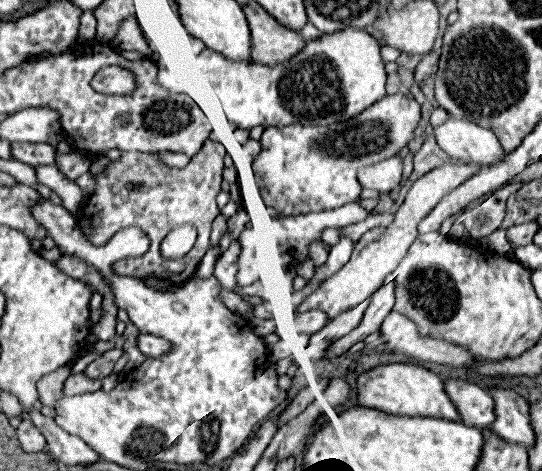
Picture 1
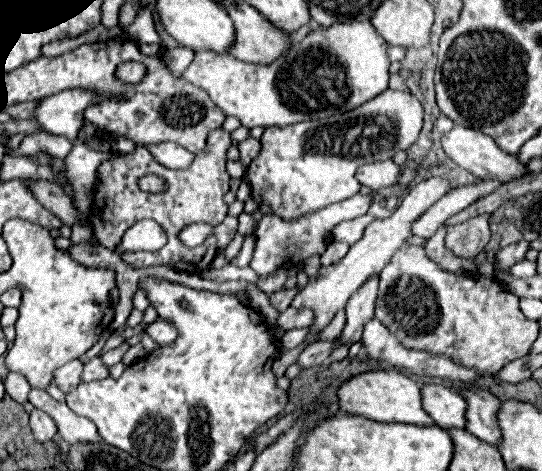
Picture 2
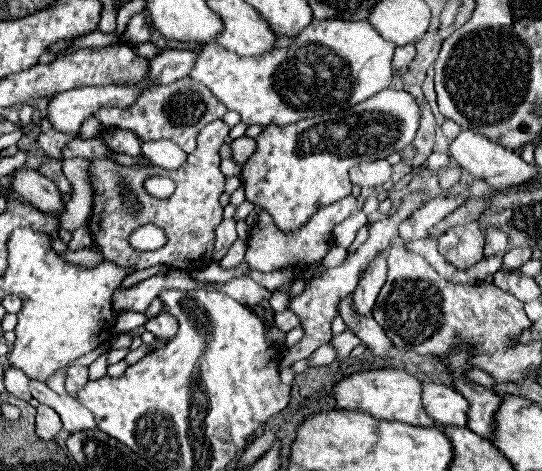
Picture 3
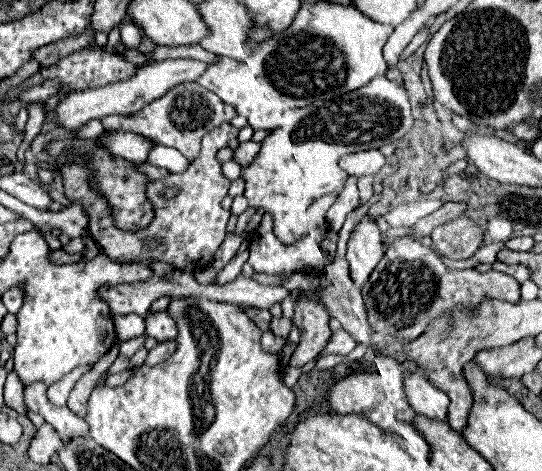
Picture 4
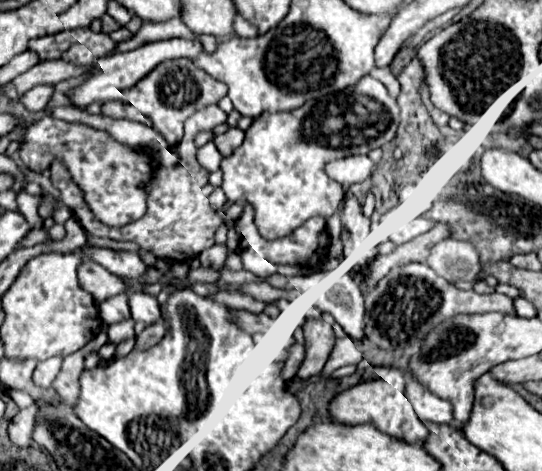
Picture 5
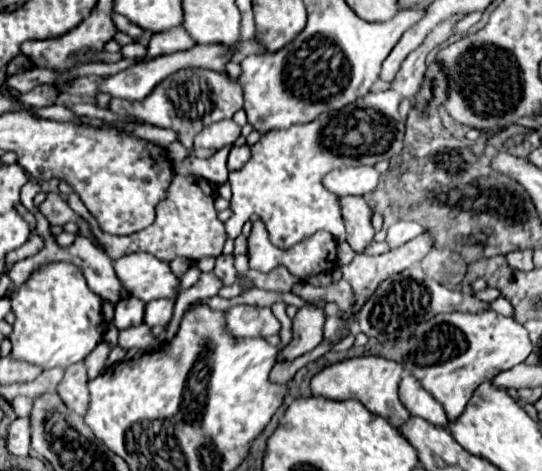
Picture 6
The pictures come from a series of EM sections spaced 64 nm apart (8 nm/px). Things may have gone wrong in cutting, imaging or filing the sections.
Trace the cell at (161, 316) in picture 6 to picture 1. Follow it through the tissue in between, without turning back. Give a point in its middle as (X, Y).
(154, 346)

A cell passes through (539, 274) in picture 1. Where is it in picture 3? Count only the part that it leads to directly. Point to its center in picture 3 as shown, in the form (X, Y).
(535, 310)

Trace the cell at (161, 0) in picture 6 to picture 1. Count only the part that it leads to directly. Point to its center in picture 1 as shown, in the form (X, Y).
(219, 21)

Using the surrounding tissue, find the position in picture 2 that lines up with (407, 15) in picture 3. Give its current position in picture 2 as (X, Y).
(403, 14)

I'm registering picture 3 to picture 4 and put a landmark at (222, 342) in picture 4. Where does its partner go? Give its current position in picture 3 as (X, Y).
(220, 335)

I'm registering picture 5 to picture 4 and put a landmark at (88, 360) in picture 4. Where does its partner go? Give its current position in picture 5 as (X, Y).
(74, 343)

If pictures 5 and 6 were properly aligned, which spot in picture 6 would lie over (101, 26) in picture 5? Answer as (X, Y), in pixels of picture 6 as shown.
(112, 40)

